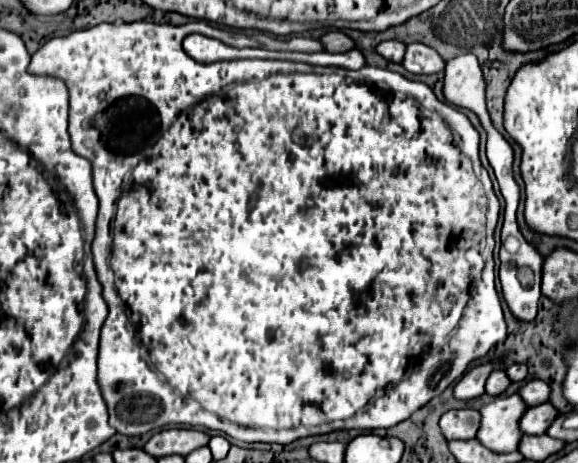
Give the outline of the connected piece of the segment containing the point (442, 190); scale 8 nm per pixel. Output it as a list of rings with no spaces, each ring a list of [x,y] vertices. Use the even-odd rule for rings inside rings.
[[[201,20],[185,26],[151,22],[99,24],[45,42],[45,46],[33,54],[29,64],[29,74],[53,76],[65,82],[69,90],[71,150],[91,162],[93,190],[99,198],[93,262],[97,278],[103,286],[103,298],[109,306],[109,316],[101,328],[97,384],[109,408],[109,424],[125,436],[145,434],[167,424],[187,424],[221,430],[241,442],[291,444],[293,440],[327,434],[333,430],[391,428],[407,420],[415,410],[425,406],[451,382],[461,378],[473,360],[483,358],[507,336],[502,306],[495,290],[495,263],[491,255],[501,206],[489,174],[479,158],[479,132],[461,110],[439,101],[429,86],[373,66],[353,71],[281,60],[229,60],[217,64],[199,64],[187,56],[181,46],[183,38],[193,32],[193,24],[201,24]],[[129,173],[133,182],[127,184],[122,192],[123,176]],[[114,210],[117,212],[113,222],[111,254],[109,226]],[[167,312],[171,312],[169,330],[165,324]],[[128,318],[131,328],[141,326],[141,322],[153,322],[153,318],[161,322],[161,338],[157,348],[149,348],[151,330],[133,328],[132,332],[130,326],[126,326]],[[145,346],[149,350],[149,358],[153,358],[155,370],[151,370],[151,366],[145,362]]]

